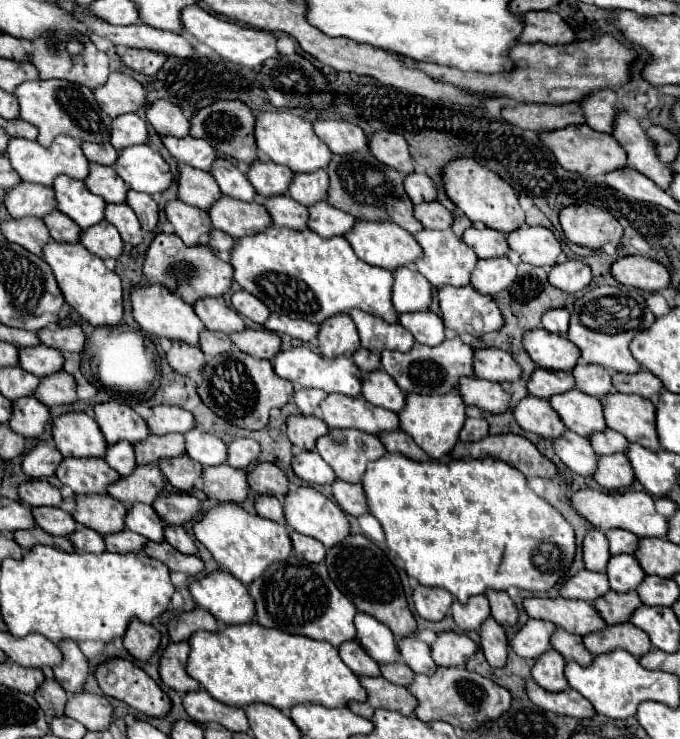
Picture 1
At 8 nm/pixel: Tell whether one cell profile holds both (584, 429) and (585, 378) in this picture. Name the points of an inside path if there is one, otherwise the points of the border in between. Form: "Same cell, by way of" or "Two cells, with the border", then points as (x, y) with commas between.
Two cells, with the border (575, 388), (582, 391), (582, 393), (591, 395), (592, 397), (599, 398)

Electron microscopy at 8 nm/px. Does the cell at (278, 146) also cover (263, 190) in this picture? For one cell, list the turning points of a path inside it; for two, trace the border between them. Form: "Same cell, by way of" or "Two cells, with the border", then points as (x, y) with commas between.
Two cells, with the border (266, 158), (272, 160), (274, 163), (279, 163), (280, 165), (289, 167), (289, 170), (292, 170), (293, 173)

